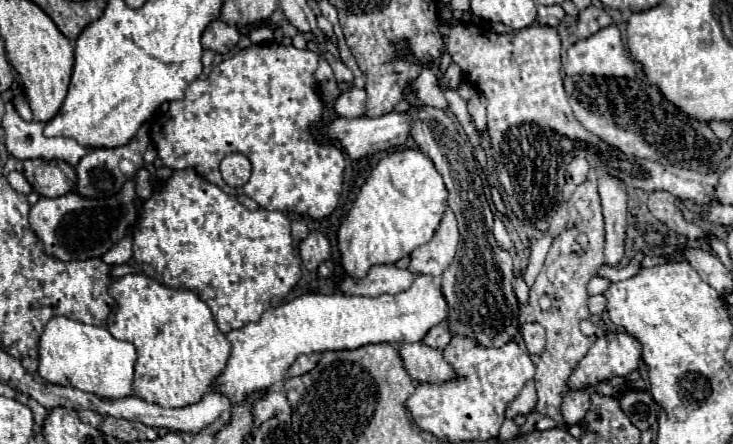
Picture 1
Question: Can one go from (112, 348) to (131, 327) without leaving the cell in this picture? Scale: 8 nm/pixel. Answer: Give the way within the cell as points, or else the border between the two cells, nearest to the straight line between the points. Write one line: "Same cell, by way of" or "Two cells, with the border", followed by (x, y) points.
Two cells, with the border (107, 327), (117, 340), (124, 340), (135, 345), (138, 358), (134, 367), (132, 385), (134, 395)

